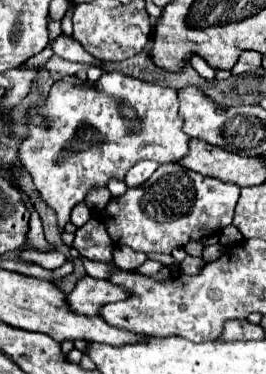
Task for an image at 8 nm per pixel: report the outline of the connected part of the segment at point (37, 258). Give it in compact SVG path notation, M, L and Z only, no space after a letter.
M26 250L22 252L22 260L34 262L46 270L56 270L66 262L66 256L62 252L38 252L38 250Z

